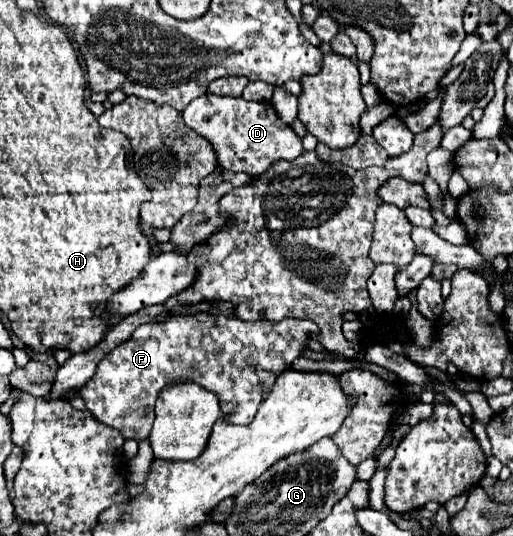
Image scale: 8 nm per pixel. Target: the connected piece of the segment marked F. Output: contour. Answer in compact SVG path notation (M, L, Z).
M196 313L196 315L170 315L162 321L152 321L146 325L140 325L132 337L110 351L98 365L92 379L80 389L80 395L86 403L86 409L92 413L94 419L100 423L118 429L124 439L144 441L148 439L148 433L154 423L154 403L158 399L158 393L168 383L180 383L192 379L200 387L212 391L222 409L222 417L228 419L228 423L236 425L248 425L252 423L258 405L262 401L262 395L272 387L278 375L292 369L292 361L302 355L306 349L306 343L312 335L318 335L316 323L308 319L284 319L284 321L242 321L238 317L224 317L224 315L208 315L208 313Z

